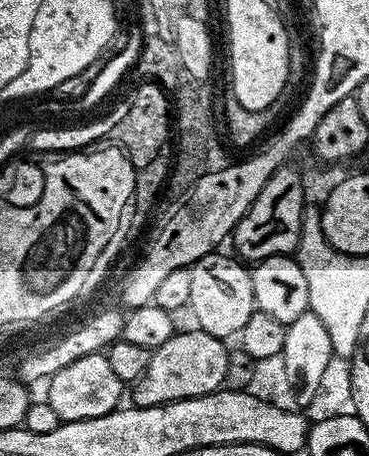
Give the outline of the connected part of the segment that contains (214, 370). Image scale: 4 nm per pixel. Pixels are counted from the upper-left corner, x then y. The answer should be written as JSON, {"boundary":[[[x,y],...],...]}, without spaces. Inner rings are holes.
{"boundary":[[[191,328],[176,332],[160,348],[152,351],[144,376],[133,383],[133,405],[162,406],[165,402],[179,402],[185,398],[195,398],[219,389],[225,380],[228,367],[228,346],[225,341],[203,330]]]}

